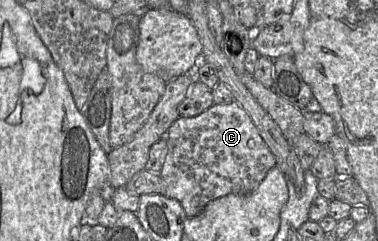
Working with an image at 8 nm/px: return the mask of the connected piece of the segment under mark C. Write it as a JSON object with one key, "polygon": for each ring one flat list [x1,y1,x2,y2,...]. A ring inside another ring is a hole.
{"polygon":[[236,101,213,104,194,117,179,116,165,136,167,153,160,175,165,184,165,196,176,199,182,205,187,218,201,213,212,200,228,194,247,194,254,191,267,172,276,166,276,158,259,134,248,113]]}

